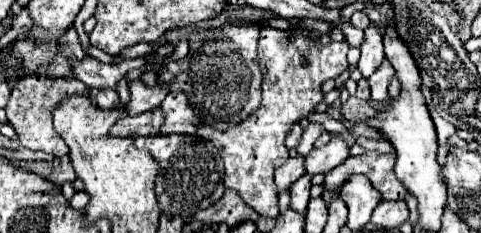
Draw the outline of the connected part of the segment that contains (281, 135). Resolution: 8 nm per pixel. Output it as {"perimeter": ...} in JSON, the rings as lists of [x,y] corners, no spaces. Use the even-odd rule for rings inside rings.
{"perimeter":[[[262,27],[258,55],[262,67],[262,107],[250,115],[240,125],[226,130],[228,134],[225,144],[218,145],[220,157],[224,162],[226,175],[224,185],[236,189],[242,199],[254,207],[264,217],[278,215],[278,195],[274,189],[274,169],[280,167],[288,157],[288,149],[284,147],[284,139],[294,123],[308,117],[316,105],[322,101],[320,85],[330,79],[338,77],[348,69],[346,63],[348,45],[342,41],[332,41],[328,45],[312,43],[310,39],[294,33],[294,31],[280,31],[272,27]],[[302,55],[308,57],[308,67],[302,65]]]}

